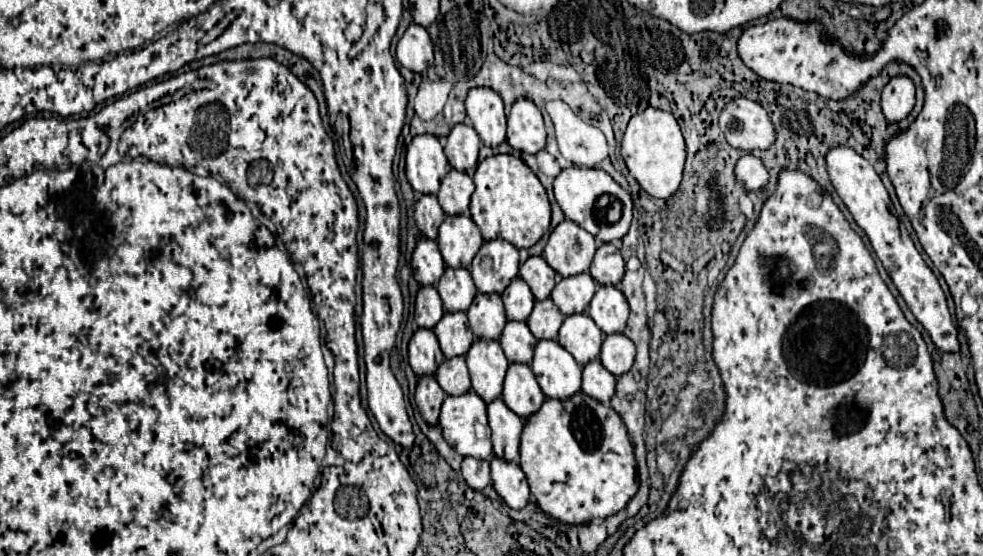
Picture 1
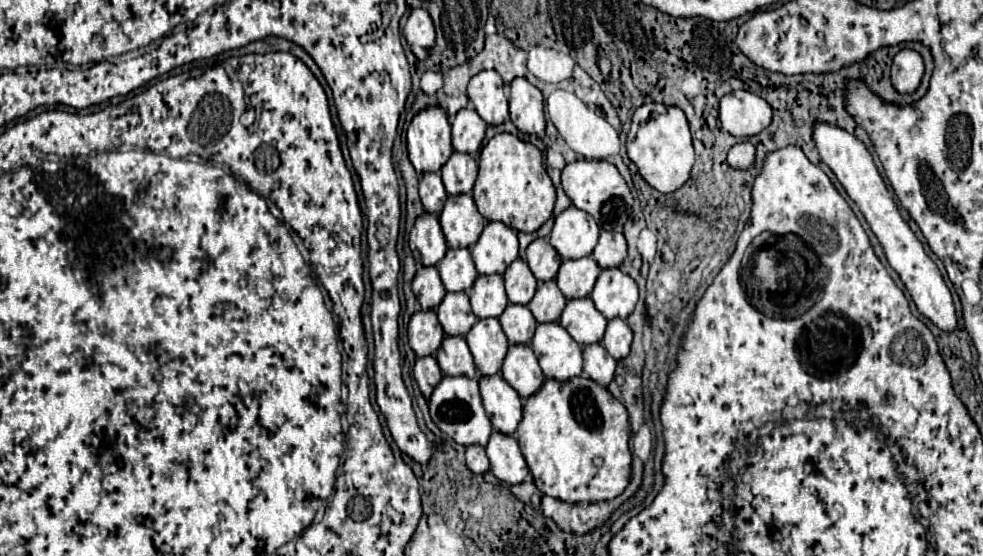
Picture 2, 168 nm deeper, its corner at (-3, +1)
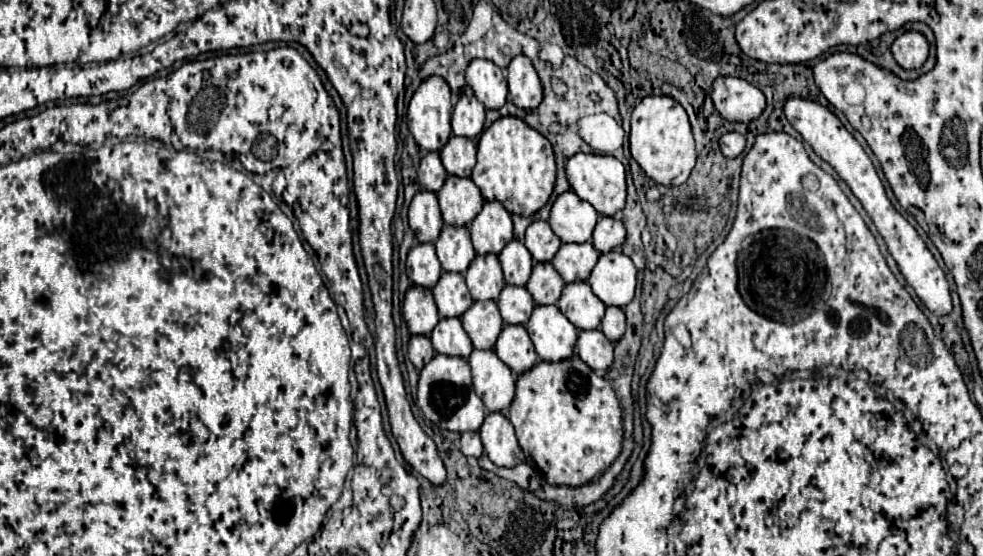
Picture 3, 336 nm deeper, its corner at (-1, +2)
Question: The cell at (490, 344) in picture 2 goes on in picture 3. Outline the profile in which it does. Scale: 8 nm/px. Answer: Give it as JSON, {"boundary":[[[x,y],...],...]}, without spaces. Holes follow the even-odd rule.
{"boundary":[[[491,299],[473,301],[473,305],[461,315],[461,323],[477,349],[493,349],[503,329],[503,319],[499,315],[497,303]]]}

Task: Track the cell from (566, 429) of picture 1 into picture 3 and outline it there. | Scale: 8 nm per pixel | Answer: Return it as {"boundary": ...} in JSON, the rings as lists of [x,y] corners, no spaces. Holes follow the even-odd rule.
{"boundary":[[[577,355],[555,363],[539,361],[535,367],[521,373],[515,383],[515,397],[507,409],[507,417],[515,427],[523,453],[533,459],[537,469],[551,485],[581,485],[581,481],[593,481],[593,477],[597,477],[605,465],[611,465],[621,451],[621,415],[623,411],[611,383],[599,377]]]}

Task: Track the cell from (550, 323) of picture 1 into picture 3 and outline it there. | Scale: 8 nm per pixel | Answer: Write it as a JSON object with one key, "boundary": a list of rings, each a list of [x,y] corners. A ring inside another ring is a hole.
{"boundary":[[[539,261],[533,263],[533,273],[527,281],[527,289],[537,305],[557,303],[557,297],[561,297],[563,287],[565,281],[551,263],[539,263]]]}

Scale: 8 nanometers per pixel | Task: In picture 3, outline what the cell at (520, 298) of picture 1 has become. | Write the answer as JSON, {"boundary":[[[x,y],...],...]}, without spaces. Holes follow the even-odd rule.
{"boundary":[[[511,239],[499,253],[499,261],[503,267],[505,281],[509,285],[525,285],[529,281],[533,259],[529,249],[521,241]]]}

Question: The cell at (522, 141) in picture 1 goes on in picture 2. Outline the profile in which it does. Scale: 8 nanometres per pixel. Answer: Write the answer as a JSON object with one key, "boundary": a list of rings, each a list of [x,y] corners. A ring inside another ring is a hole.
{"boundary":[[[515,78],[511,82],[509,112],[511,112],[511,122],[517,126],[519,132],[543,138],[545,134],[543,96],[533,84],[527,82],[527,78]]]}

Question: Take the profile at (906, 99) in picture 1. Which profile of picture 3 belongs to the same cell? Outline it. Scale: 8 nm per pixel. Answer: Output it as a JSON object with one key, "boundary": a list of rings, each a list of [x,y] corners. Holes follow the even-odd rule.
{"boundary":[[[907,31],[899,35],[891,45],[895,61],[905,69],[917,69],[925,63],[929,53],[929,43],[923,33]]]}

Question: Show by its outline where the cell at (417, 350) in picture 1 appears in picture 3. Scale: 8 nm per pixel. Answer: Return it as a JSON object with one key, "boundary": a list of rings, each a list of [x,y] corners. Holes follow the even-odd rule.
{"boundary":[[[411,285],[405,293],[403,301],[403,319],[411,333],[429,335],[439,321],[437,305],[433,301],[433,293],[427,287]]]}

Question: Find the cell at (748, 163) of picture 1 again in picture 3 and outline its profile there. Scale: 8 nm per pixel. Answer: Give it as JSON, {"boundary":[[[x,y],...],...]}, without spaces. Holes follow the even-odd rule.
{"boundary":[[[737,131],[723,133],[719,139],[719,147],[721,147],[725,157],[737,157],[745,149],[745,137]]]}

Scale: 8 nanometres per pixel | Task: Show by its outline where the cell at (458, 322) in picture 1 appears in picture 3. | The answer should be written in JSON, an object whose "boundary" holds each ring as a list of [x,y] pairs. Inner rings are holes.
{"boundary":[[[443,271],[433,287],[433,295],[441,317],[461,317],[461,313],[465,313],[465,309],[473,303],[461,273]]]}

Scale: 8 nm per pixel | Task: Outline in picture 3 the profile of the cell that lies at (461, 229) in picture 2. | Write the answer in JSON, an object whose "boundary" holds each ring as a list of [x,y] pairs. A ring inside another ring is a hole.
{"boundary":[[[449,175],[437,191],[437,197],[447,225],[469,225],[483,207],[481,191],[469,177]]]}

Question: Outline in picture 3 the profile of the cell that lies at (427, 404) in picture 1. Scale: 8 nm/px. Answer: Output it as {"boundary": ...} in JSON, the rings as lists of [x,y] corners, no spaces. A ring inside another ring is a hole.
{"boundary":[[[411,335],[409,339],[409,359],[415,365],[415,369],[419,371],[421,365],[425,365],[425,361],[431,361],[435,355],[435,349],[431,345],[431,339],[427,335]]]}

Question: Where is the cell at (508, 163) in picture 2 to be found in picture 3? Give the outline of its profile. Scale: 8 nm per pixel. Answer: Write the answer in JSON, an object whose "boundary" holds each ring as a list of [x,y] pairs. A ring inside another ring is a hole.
{"boundary":[[[505,115],[493,121],[479,139],[477,165],[473,167],[471,179],[481,189],[485,201],[501,201],[509,213],[533,215],[551,197],[555,185],[555,153],[537,129],[527,125],[523,119]]]}

